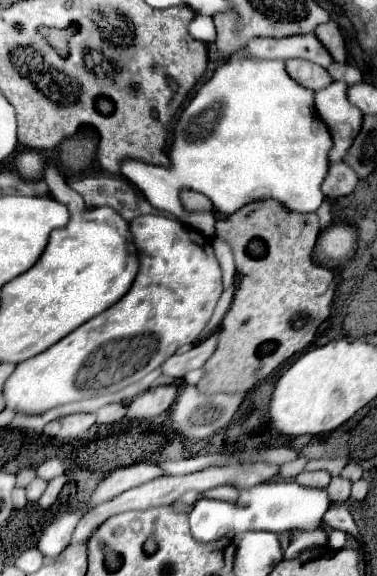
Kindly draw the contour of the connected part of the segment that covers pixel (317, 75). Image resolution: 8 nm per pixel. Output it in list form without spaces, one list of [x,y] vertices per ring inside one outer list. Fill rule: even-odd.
[[[289,59],[287,61],[287,73],[303,87],[307,89],[313,89],[313,91],[319,91],[319,89],[325,89],[327,85],[333,83],[329,71],[325,67],[319,67],[311,61],[305,61],[305,59]]]

